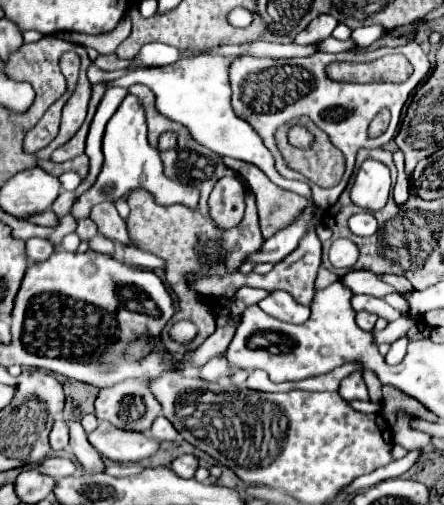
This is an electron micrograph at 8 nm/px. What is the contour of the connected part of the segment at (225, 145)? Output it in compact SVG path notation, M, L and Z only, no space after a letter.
M204 55L196 59L184 59L174 65L166 65L166 67L148 67L142 71L134 71L108 85L118 85L118 87L124 87L124 83L148 85L156 97L156 111L164 115L166 119L184 125L200 145L208 147L210 151L218 155L252 163L260 167L266 173L266 177L278 187L294 191L310 199L310 187L302 181L290 181L290 179L280 177L278 171L274 169L274 159L270 151L264 147L262 139L256 135L256 131L248 123L244 123L244 119L234 115L232 105L230 105L230 85L228 85L230 63L232 59L228 57Z

